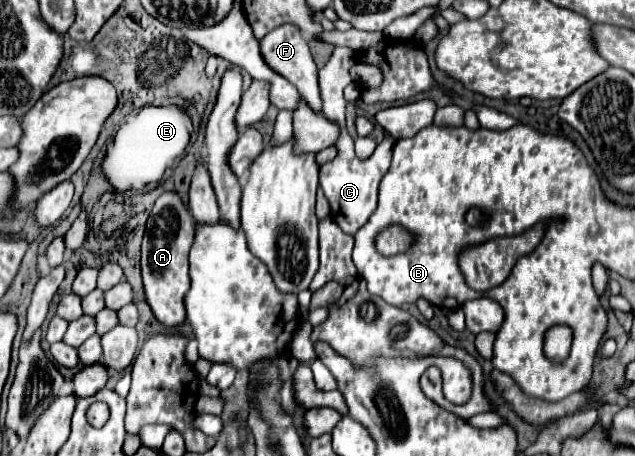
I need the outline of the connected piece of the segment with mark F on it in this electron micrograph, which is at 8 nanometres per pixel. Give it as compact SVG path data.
M283 25L279 29L273 29L271 33L267 33L267 37L263 37L259 41L261 47L261 57L263 61L281 77L285 77L287 81L291 81L297 91L303 95L303 101L309 105L309 109L313 109L315 113L319 113L321 107L321 93L319 93L319 83L317 83L317 67L315 61L309 53L307 41L301 37L299 29L293 29L291 25Z

